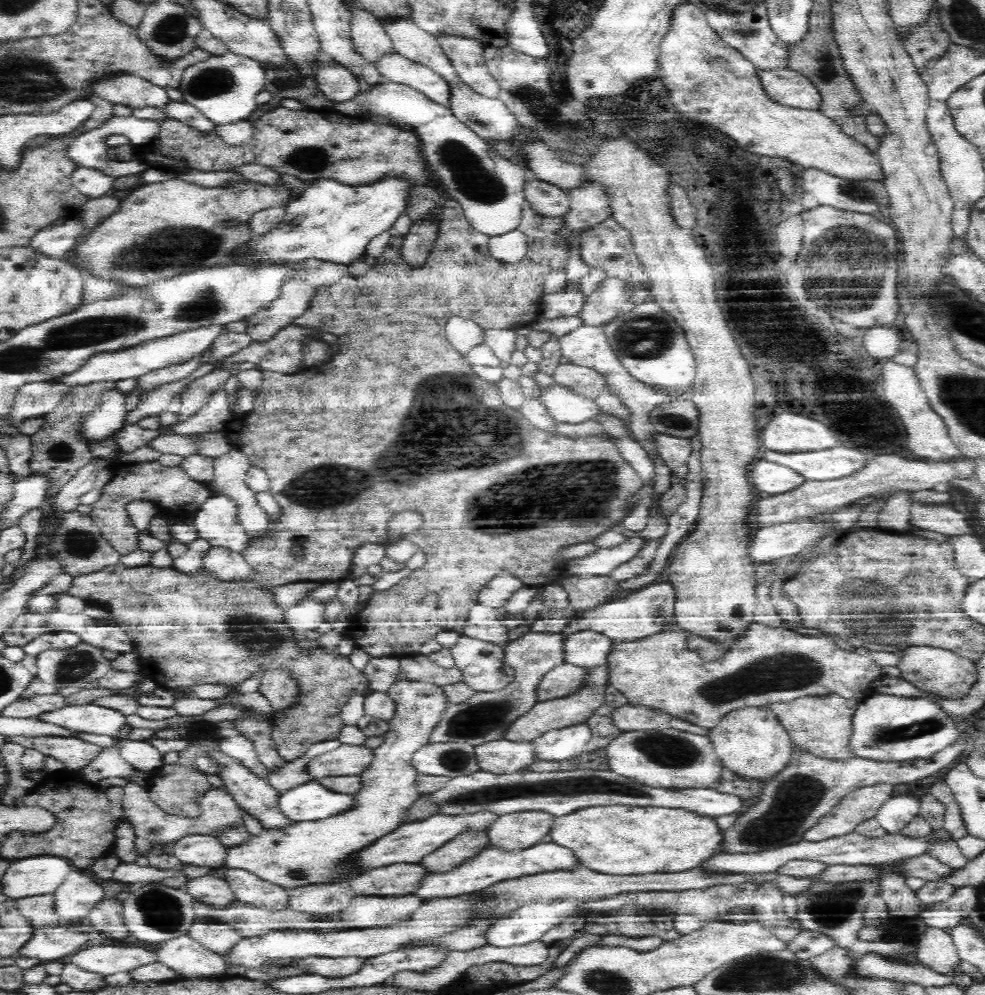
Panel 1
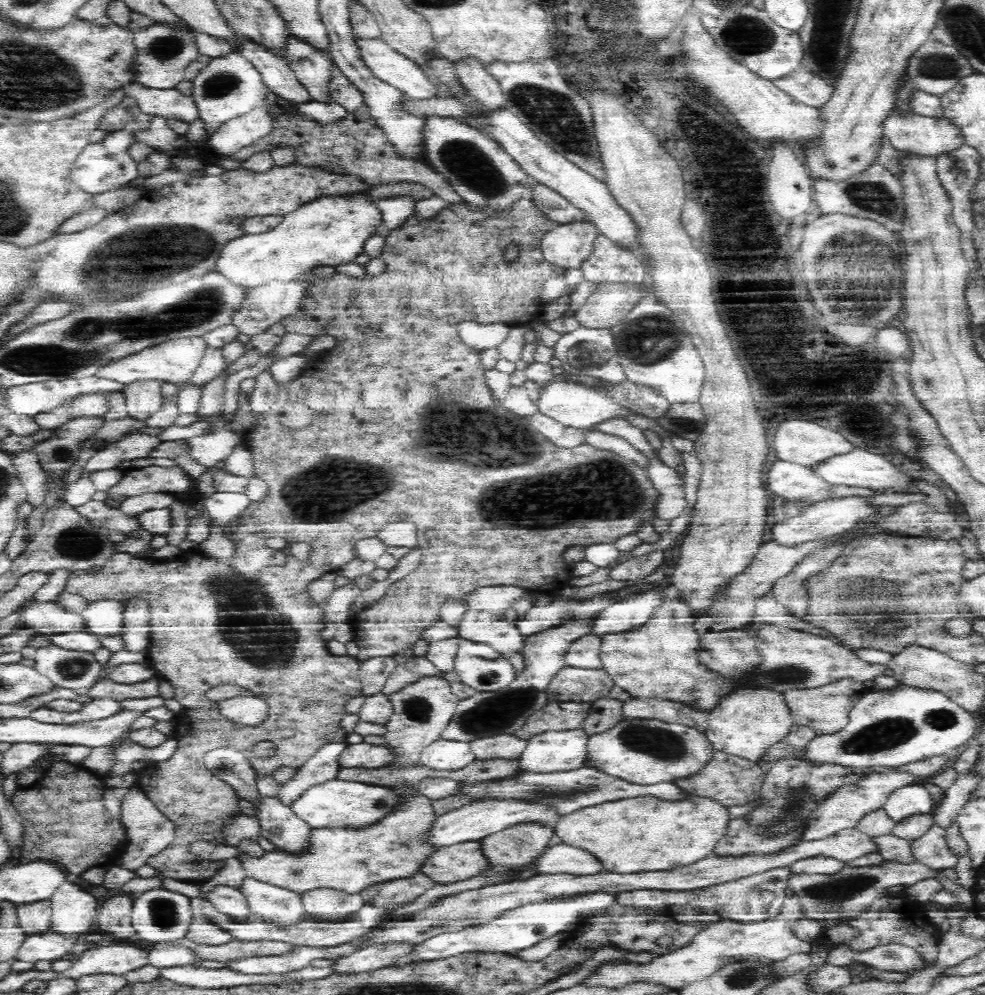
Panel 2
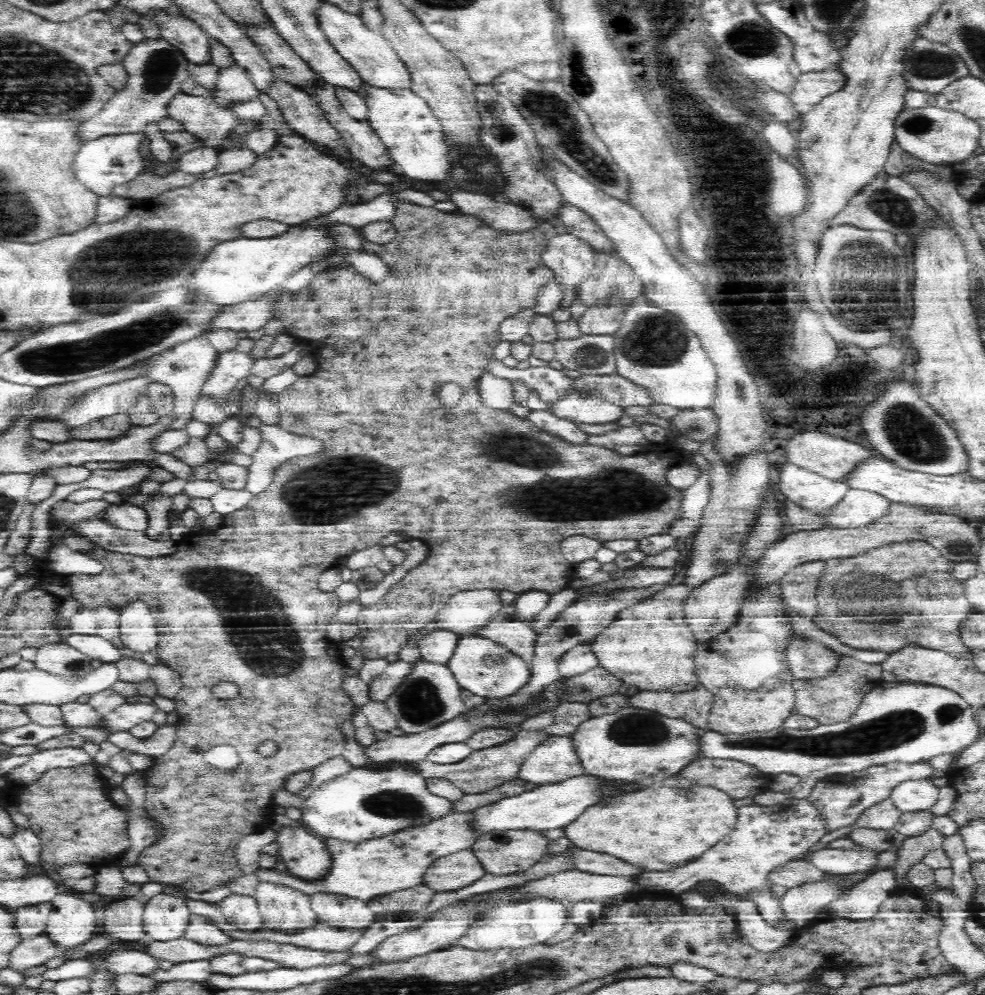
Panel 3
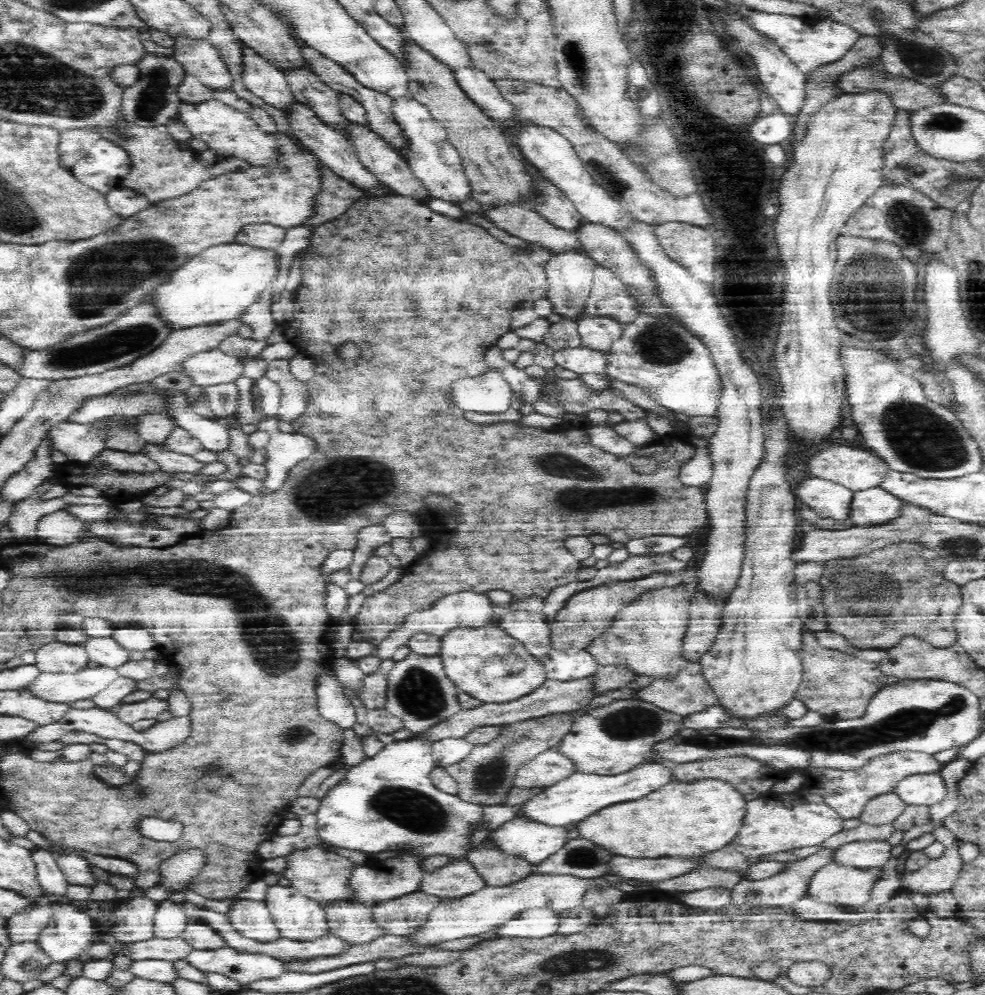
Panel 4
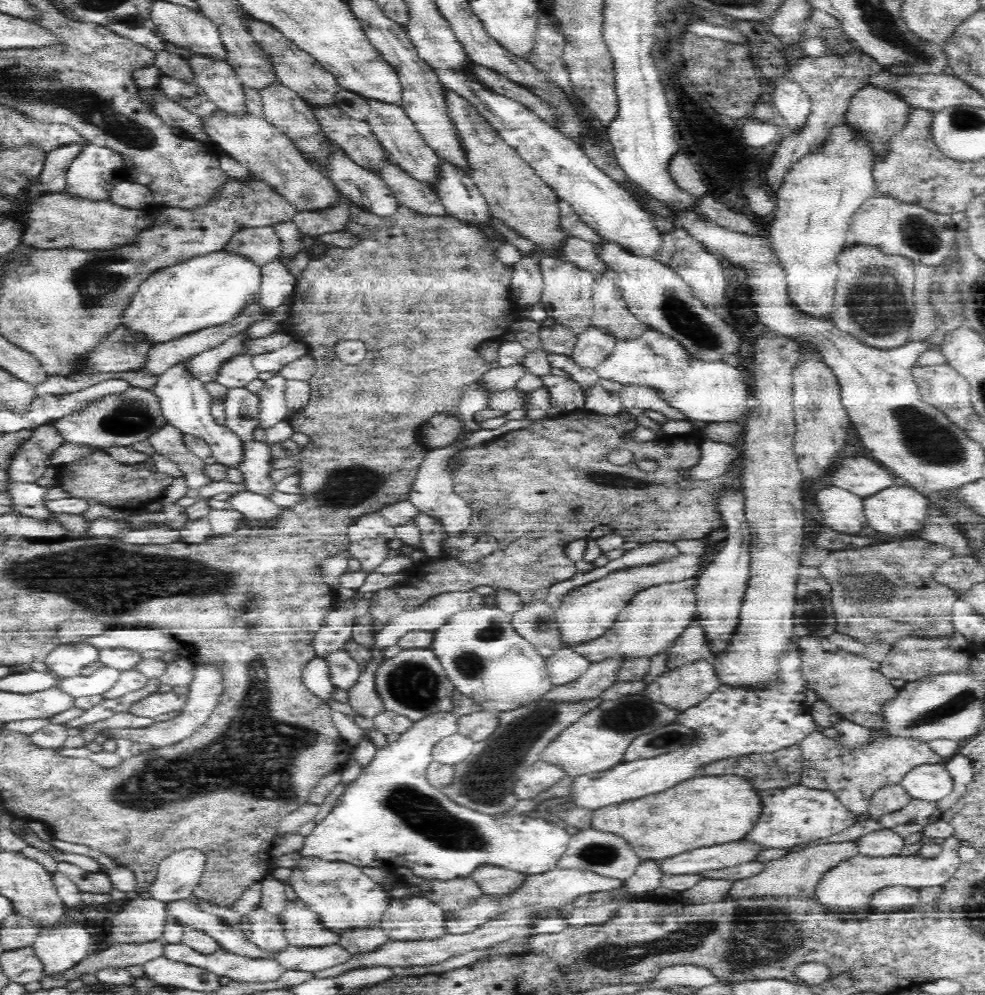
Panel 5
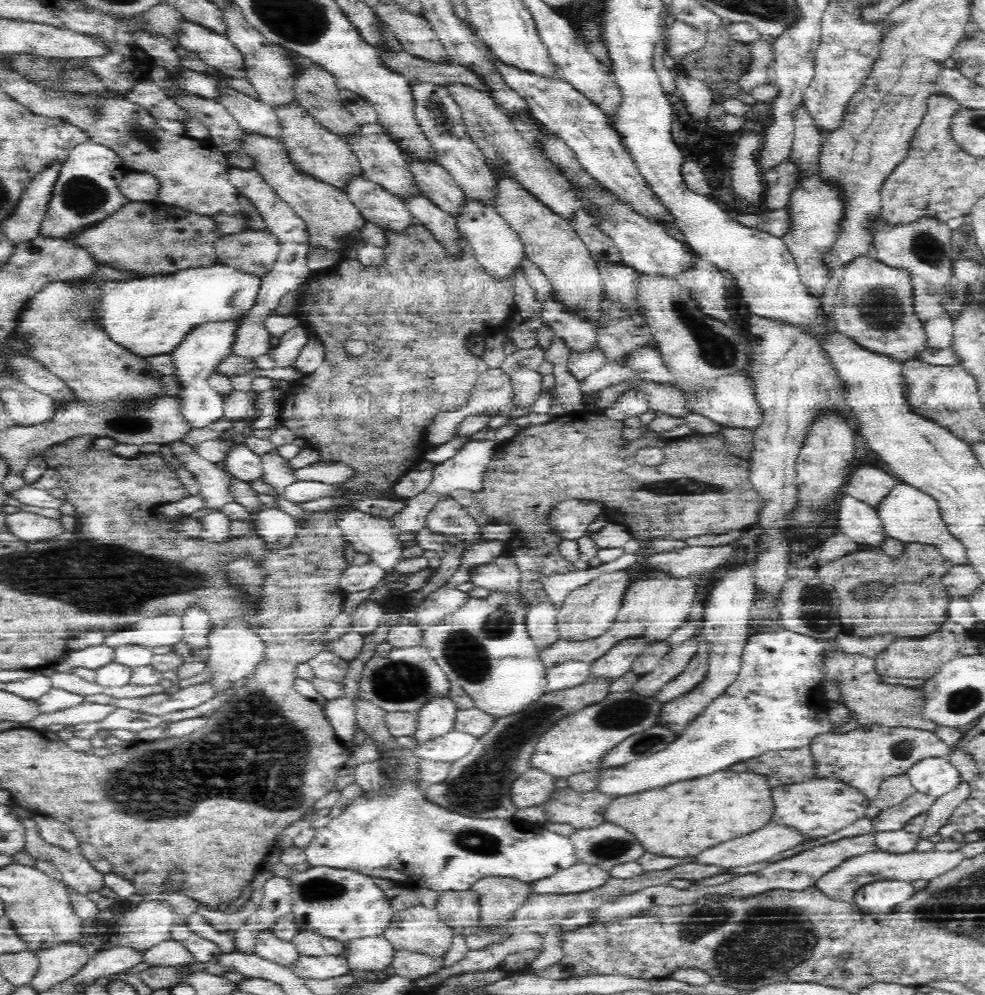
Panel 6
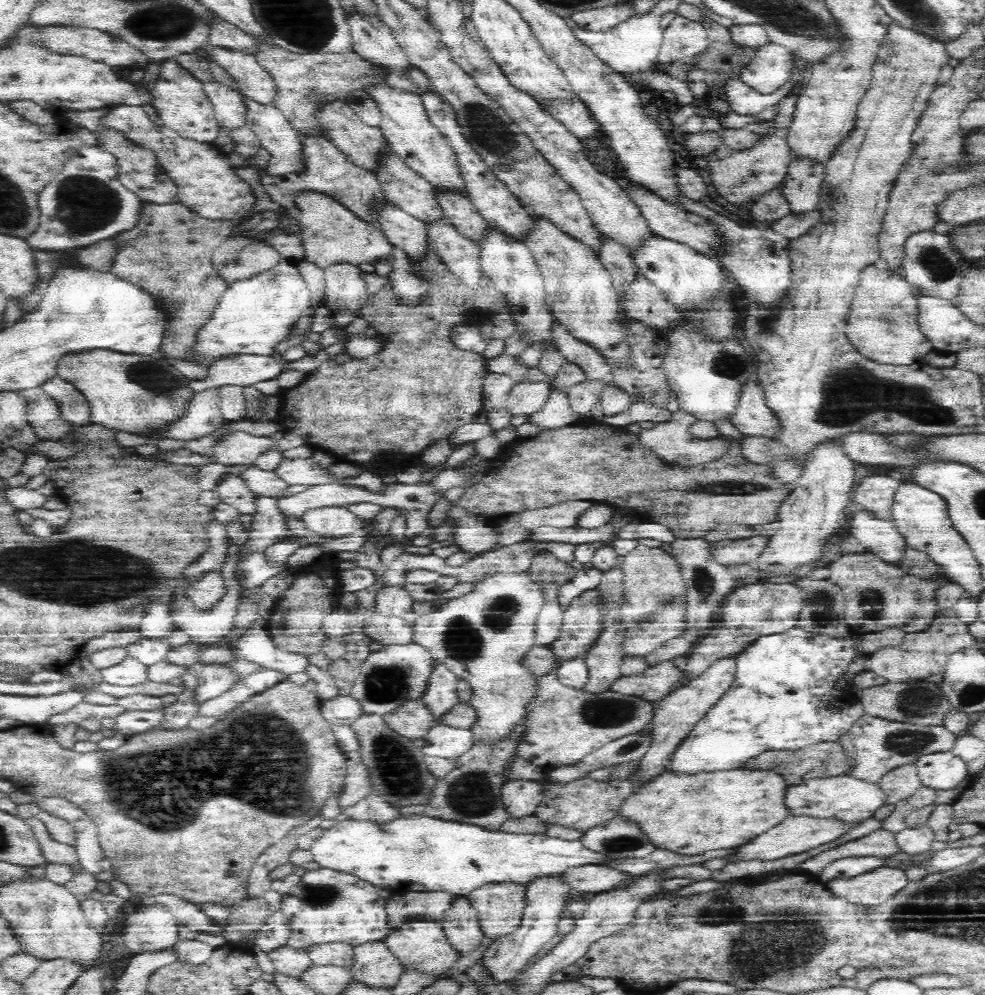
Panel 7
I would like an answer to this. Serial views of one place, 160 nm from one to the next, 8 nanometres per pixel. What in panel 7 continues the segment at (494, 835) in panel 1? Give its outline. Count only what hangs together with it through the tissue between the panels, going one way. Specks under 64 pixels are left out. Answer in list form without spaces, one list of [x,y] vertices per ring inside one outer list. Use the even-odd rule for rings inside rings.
[[[491,883],[464,898],[476,910],[477,922],[486,938],[512,934],[520,926],[525,908],[525,886],[517,883]]]

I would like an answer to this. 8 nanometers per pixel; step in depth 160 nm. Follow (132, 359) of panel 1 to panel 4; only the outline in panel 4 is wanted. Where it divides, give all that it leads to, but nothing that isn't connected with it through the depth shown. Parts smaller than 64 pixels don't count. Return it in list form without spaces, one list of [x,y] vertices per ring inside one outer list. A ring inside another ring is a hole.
[[[218,350],[196,354],[190,361],[184,362],[188,374],[193,376],[195,384],[214,386],[234,383],[244,376],[245,366],[240,357],[234,357]]]

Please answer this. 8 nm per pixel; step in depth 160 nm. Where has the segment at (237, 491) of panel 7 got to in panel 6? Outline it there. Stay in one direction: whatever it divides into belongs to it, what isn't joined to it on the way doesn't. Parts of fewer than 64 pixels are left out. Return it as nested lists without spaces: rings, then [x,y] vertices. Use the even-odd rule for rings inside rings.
[[[182,441],[171,443],[173,453],[179,454],[180,464],[192,471],[200,485],[199,494],[205,499],[205,506],[222,508],[226,504],[237,502],[233,490],[235,479],[226,469],[220,468],[217,463],[210,462],[194,453],[194,448]]]

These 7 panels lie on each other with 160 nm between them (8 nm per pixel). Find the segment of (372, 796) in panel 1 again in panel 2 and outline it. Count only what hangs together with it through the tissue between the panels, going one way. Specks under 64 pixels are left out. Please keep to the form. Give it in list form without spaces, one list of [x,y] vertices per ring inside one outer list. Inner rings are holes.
[[[444,673],[424,674],[416,682],[388,696],[393,715],[388,724],[385,724],[387,733],[384,736],[388,744],[399,746],[404,751],[404,758],[396,760],[394,765],[416,765],[423,749],[441,738],[460,702],[458,696],[452,692],[451,684],[452,682],[444,677]],[[420,795],[414,802],[408,802],[399,810],[398,814],[392,814],[383,825],[374,829],[349,832],[348,830],[314,830],[312,838],[313,851],[304,857],[288,856],[284,851],[266,853],[262,858],[246,857],[242,860],[243,868],[248,876],[260,882],[267,882],[287,890],[304,895],[312,890],[333,889],[341,893],[362,894],[364,890],[372,886],[382,885],[383,881],[411,879],[421,872],[422,865],[442,846],[437,846],[431,838],[435,837],[436,826],[443,816],[436,813],[435,808],[427,797]]]

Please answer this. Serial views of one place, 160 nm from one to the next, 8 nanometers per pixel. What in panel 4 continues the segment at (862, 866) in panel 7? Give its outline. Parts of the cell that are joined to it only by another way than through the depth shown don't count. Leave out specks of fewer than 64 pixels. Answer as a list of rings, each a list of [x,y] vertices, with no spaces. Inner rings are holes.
[[[937,825],[933,832],[935,840],[942,842],[945,851],[939,858],[930,859],[930,862],[918,870],[908,870],[896,873],[896,879],[904,890],[916,891],[924,894],[951,891],[956,882],[958,872],[962,870],[963,860],[959,853],[961,840],[956,838],[950,830]],[[837,862],[827,864],[812,879],[809,897],[822,903],[858,908],[872,898],[884,871],[883,866],[858,868]]]

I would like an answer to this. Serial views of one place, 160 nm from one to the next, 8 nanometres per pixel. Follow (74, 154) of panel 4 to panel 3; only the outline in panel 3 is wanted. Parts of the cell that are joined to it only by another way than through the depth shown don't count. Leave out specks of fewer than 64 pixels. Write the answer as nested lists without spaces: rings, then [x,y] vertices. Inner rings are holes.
[[[140,17],[137,24],[145,34],[142,42],[135,44],[121,62],[128,73],[128,84],[104,105],[90,120],[80,123],[74,139],[82,146],[91,140],[119,134],[144,134],[148,124],[160,122],[170,116],[169,106],[181,92],[182,84],[189,78],[189,64],[184,55],[161,38],[161,29],[154,18]]]

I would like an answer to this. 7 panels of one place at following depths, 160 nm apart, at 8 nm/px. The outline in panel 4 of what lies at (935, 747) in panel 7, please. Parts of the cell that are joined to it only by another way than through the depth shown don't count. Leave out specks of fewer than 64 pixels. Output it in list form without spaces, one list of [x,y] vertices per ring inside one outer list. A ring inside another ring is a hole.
[[[894,750],[873,755],[863,766],[849,770],[839,767],[808,767],[800,770],[806,780],[805,789],[822,795],[828,804],[840,812],[842,819],[859,818],[864,807],[872,798],[896,790],[897,785],[909,775],[938,772],[943,765],[934,758],[934,754],[914,750]]]

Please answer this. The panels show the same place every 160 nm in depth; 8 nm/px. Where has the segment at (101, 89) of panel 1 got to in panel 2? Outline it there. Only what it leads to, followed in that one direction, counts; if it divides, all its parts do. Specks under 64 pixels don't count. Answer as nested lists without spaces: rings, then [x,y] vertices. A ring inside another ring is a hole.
[[[129,84],[125,94],[138,99],[139,106],[146,114],[154,117],[176,119],[194,125],[201,120],[199,106],[191,94],[182,94],[177,88],[172,90],[140,89]]]

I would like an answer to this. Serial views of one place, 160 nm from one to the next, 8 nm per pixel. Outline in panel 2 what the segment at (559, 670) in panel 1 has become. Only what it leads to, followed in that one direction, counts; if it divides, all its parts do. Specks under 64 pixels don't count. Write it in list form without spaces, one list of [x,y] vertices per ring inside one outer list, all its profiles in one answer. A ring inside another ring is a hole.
[[[566,667],[550,681],[547,688],[550,703],[591,703],[606,697],[614,688],[614,679],[603,669]]]

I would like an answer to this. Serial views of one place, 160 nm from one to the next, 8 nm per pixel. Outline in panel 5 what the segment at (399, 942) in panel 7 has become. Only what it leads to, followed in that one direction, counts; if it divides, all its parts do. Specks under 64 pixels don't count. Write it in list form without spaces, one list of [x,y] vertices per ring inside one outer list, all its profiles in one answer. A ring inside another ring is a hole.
[[[425,897],[396,899],[379,927],[391,941],[439,941],[449,933],[447,914]]]

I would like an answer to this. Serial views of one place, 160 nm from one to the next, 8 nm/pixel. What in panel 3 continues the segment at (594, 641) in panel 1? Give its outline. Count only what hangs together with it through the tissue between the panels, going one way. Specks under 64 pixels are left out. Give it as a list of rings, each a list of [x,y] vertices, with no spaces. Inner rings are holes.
[[[589,644],[572,647],[561,654],[556,662],[558,674],[564,680],[583,676],[584,673],[595,669],[598,665],[598,659],[589,648]]]

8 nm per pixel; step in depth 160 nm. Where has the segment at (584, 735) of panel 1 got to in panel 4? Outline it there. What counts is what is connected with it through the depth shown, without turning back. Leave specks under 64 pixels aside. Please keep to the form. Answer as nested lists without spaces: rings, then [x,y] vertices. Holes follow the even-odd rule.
[[[552,747],[521,766],[514,778],[514,787],[524,791],[548,788],[564,781],[575,772],[573,763],[558,754],[556,747]]]

